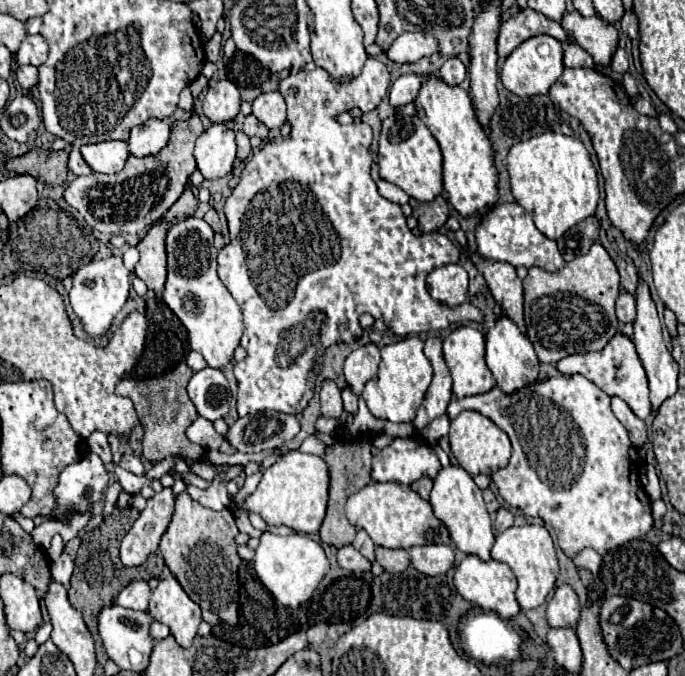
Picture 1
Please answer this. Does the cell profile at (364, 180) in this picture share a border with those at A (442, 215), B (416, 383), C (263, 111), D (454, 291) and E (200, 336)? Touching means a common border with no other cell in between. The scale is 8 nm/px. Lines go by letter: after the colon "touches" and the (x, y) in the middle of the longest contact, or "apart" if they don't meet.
A: touches (431, 231)
B: touches (410, 335)
C: touches (285, 103)
D: touches (429, 292)
E: touches (231, 295)

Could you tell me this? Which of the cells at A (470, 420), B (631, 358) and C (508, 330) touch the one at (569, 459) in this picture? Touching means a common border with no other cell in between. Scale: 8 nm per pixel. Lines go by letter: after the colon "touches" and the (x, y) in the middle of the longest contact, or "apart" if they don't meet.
A: touches (497, 427)
B: touches (589, 381)
C: touches (517, 390)

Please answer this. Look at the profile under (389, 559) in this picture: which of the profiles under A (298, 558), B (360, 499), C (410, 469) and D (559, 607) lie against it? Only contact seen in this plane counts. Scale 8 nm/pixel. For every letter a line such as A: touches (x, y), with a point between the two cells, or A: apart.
A: apart
B: touches (393, 548)
C: apart
D: apart

